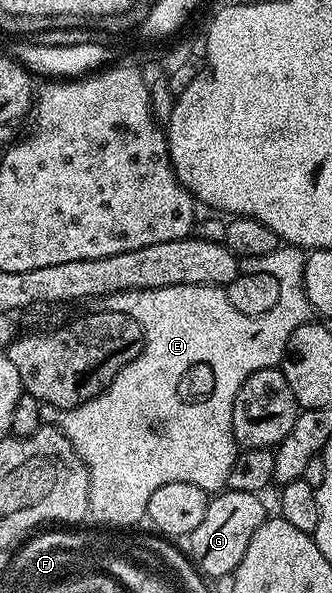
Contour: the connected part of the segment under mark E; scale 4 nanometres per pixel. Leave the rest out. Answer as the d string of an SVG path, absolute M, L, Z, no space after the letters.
M282 245L276 252L277 259L278 268L273 268L272 274L280 285L280 297L276 301L276 305L272 305L272 309L268 309L268 313L263 315L240 313L240 309L236 309L236 305L232 305L232 301L223 288L209 287L208 285L168 285L164 289L117 291L111 295L101 296L100 303L105 310L128 313L142 326L142 352L128 365L124 365L120 369L120 373L116 373L116 377L101 395L75 407L59 410L56 426L59 431L64 433L64 437L68 437L68 441L72 441L75 453L86 462L86 468L90 471L90 484L94 487L94 491L126 491L126 499L138 499L138 511L134 511L134 520L138 524L146 519L148 497L152 497L152 493L156 493L156 489L160 489L160 485L168 485L172 481L184 481L188 485L200 485L200 489L204 489L208 493L221 493L227 490L228 473L232 473L232 465L240 450L238 444L234 442L232 433L232 409L236 401L236 393L240 393L240 385L244 385L244 381L253 371L259 371L265 367L278 367L282 362L282 356L286 353L288 337L292 337L296 328L311 322L312 319L312 308L302 284L306 255L299 248Z

